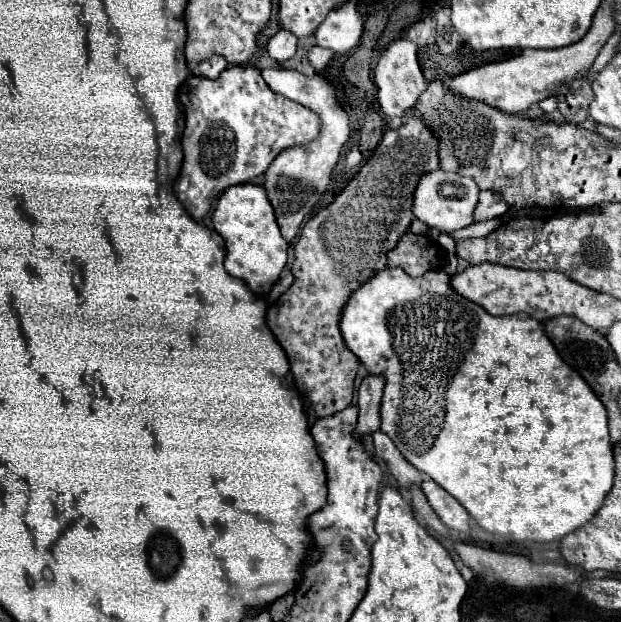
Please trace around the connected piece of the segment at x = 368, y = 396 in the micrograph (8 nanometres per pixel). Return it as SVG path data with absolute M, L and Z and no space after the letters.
M366 375L358 389L358 425L356 435L364 437L370 431L376 431L380 427L380 401L384 391L384 377L382 375Z

